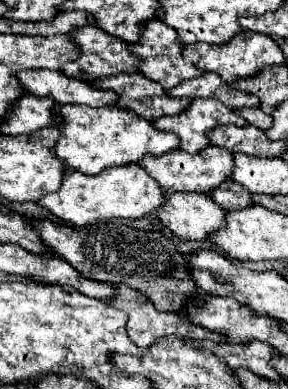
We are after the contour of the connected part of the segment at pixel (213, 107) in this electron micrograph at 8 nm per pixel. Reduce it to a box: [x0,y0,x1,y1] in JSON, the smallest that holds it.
[152,100,248,154]

